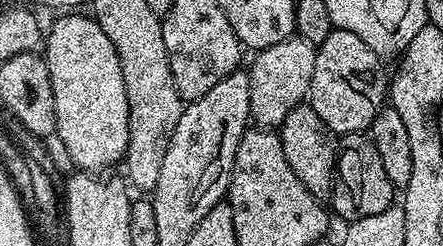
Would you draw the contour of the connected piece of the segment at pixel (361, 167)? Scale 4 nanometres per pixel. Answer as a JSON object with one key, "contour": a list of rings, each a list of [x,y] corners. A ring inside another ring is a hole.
{"contour":[[[364,134],[345,135],[338,144],[336,182],[330,197],[331,211],[335,215],[337,212],[344,222],[370,218],[370,214],[382,214],[382,210],[393,207],[392,195],[392,183],[390,178],[386,178],[382,158],[378,158],[378,150],[374,150],[371,139]]]}

